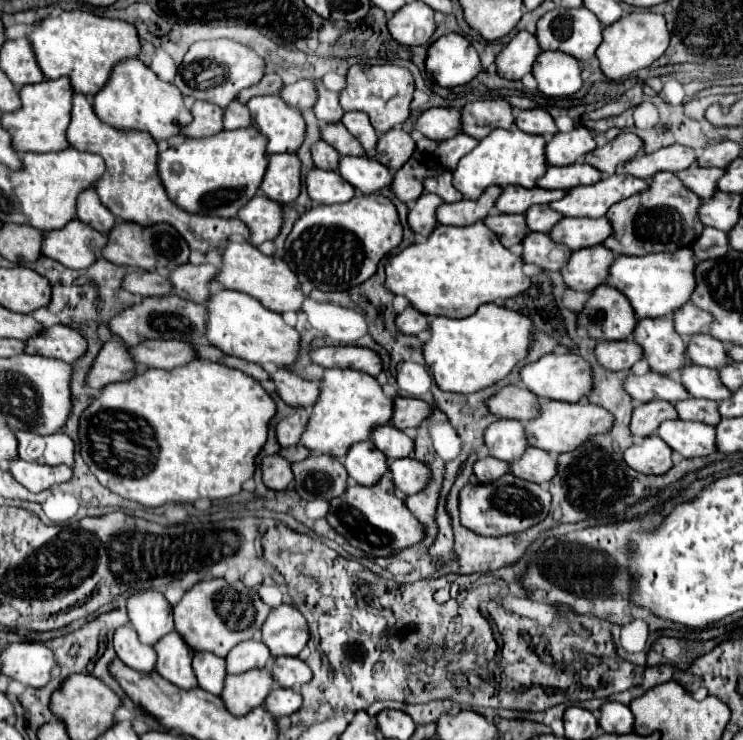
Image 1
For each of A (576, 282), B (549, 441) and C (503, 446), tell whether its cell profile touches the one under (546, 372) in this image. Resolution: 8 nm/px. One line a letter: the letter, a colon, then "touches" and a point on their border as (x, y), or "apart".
A: apart
B: touches (559, 400)
C: apart

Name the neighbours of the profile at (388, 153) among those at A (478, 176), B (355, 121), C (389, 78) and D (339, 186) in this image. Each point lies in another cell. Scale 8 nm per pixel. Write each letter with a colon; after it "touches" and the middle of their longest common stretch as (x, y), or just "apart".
A: apart
B: touches (375, 146)
C: touches (390, 129)
D: apart

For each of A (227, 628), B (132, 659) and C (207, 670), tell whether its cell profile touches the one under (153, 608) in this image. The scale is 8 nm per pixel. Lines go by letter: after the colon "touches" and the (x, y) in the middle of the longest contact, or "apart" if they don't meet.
A: touches (173, 617)
B: touches (138, 636)
C: apart

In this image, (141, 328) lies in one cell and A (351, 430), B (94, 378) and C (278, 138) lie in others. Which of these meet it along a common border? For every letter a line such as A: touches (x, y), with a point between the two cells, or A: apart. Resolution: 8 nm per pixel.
A: apart
B: touches (122, 342)
C: apart

